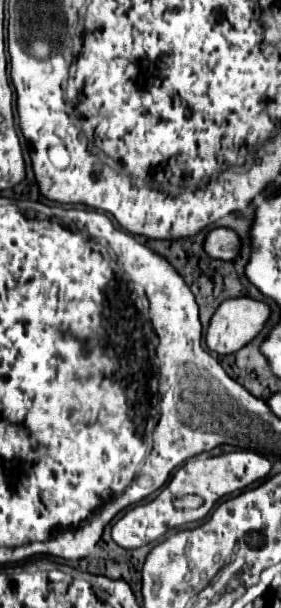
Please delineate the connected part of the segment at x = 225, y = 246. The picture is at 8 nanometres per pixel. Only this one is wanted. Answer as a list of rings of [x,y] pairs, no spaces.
[[[215,228],[207,234],[205,252],[219,260],[235,260],[241,248],[241,238],[231,228]]]

